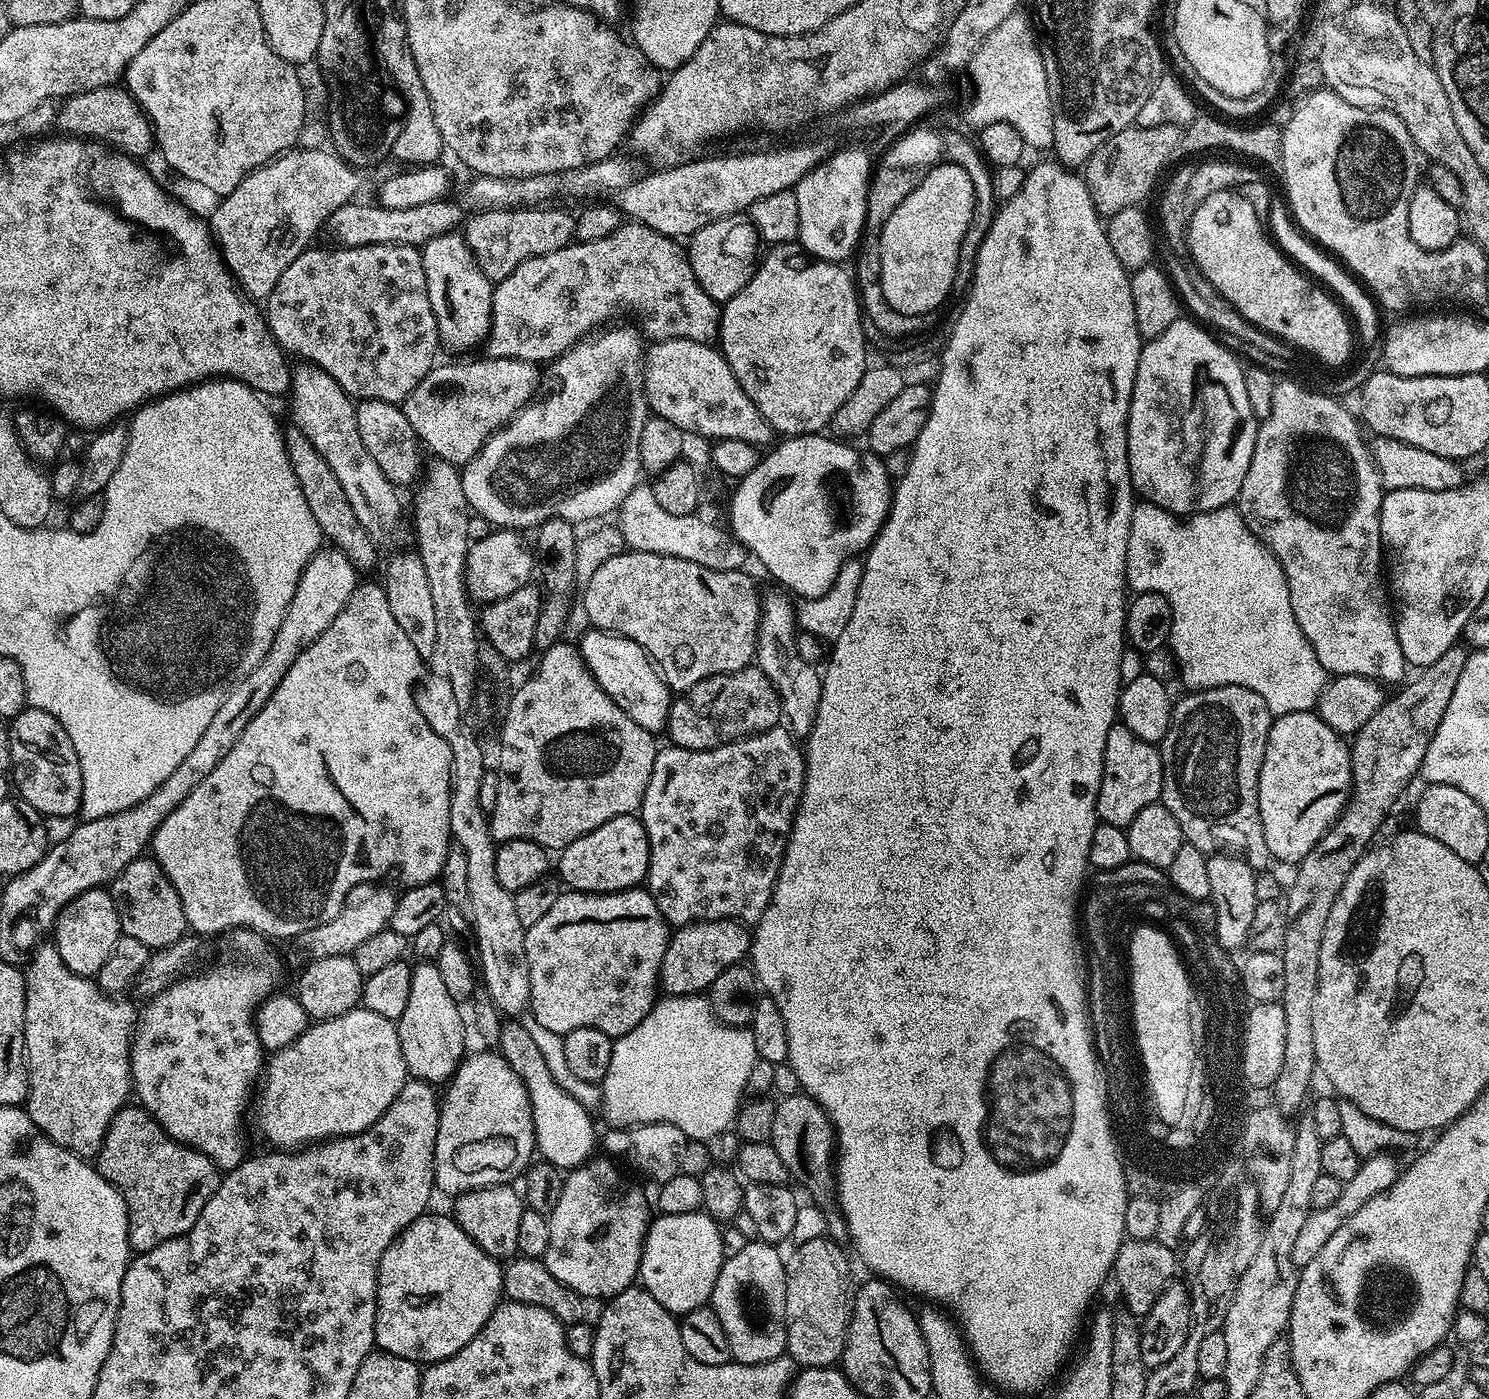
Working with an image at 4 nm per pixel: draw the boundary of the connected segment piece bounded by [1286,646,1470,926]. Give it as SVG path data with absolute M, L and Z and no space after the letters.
M1460 647L1446 650L1438 662L1417 675L1420 676L1417 680L1409 679L1399 689L1401 692L1394 698L1389 697L1355 734L1350 744L1352 790L1348 806L1332 823L1332 829L1320 839L1318 846L1314 846L1314 850L1310 850L1310 854L1306 854L1306 858L1295 865L1292 885L1286 888L1289 925L1296 926L1299 920L1323 922L1330 918L1334 898L1338 898L1350 870L1354 870L1356 863L1369 851L1373 843L1371 840L1375 838L1384 815L1399 798L1400 791L1411 782L1412 775L1416 776L1420 771L1427 747L1438 730L1442 714L1449 705L1462 666L1470 653L1467 647Z

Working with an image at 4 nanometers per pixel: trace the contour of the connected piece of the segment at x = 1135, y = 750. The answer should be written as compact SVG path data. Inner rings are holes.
M1123 722L1112 725L1110 734L1106 734L1106 750L1104 751L1104 765L1102 766L1102 782L1096 799L1096 815L1103 823L1127 829L1130 822L1138 814L1138 810L1146 810L1146 806L1160 800L1160 791L1164 785L1164 767L1160 757L1159 747L1134 734Z

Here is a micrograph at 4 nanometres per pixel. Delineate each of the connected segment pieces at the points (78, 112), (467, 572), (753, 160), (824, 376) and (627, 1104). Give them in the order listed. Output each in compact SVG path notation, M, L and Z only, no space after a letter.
M109 86L106 88L95 88L89 92L83 92L77 96L70 96L65 99L62 110L59 112L58 128L61 128L61 133L67 134L72 138L87 138L93 142L103 142L105 145L111 146L113 149L119 150L125 156L140 158L144 148L140 145L140 139L143 138L146 124L143 119L135 120L132 115L137 115L138 105L127 91L120 86Z
M492 530L488 537L469 543L468 556L464 559L464 586L473 601L501 600L514 590L529 587L536 560L516 530Z
M824 136L821 140L810 141L809 144L776 148L773 152L746 152L742 156L710 156L706 160L685 159L663 170L654 170L658 172L650 176L641 175L615 193L614 203L629 221L650 226L650 230L660 232L664 236L691 238L695 232L702 230L702 226L710 226L710 222L718 222L718 218L747 213L748 207L758 202L758 198L793 191L799 180L810 170L817 168L823 160L827 160L837 148L838 144L835 144L830 137Z
M796 242L775 245L769 252L772 253L768 257L765 255L759 261L757 270L750 278L750 282L746 282L746 286L742 286L742 290L738 290L738 294L734 294L734 298L723 301L720 308L718 347L726 358L730 370L734 370L734 378L738 378L742 390L746 390L748 397L756 403L758 410L768 419L768 425L781 437L820 434L831 425L838 406L842 406L842 402L846 402L846 398L850 398L850 394L854 394L854 386L858 386L864 369L869 363L868 356L864 353L864 328L866 329L866 324L862 319L860 298L849 269L847 272L844 266L839 263L830 260L818 260L809 252L805 252Z
M707 995L664 996L657 999L634 1030L615 1037L610 1070L602 1081L602 1113L613 1128L669 1123L682 1130L688 1140L712 1142L719 1132L733 1127L757 1059L751 1027L724 1024L715 1016Z

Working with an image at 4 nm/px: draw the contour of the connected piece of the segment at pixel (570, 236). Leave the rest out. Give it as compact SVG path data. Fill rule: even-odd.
M525 206L522 208L490 208L477 211L467 217L462 235L482 274L493 282L499 282L514 274L522 262L562 250L573 243L576 234L576 216L552 206Z

